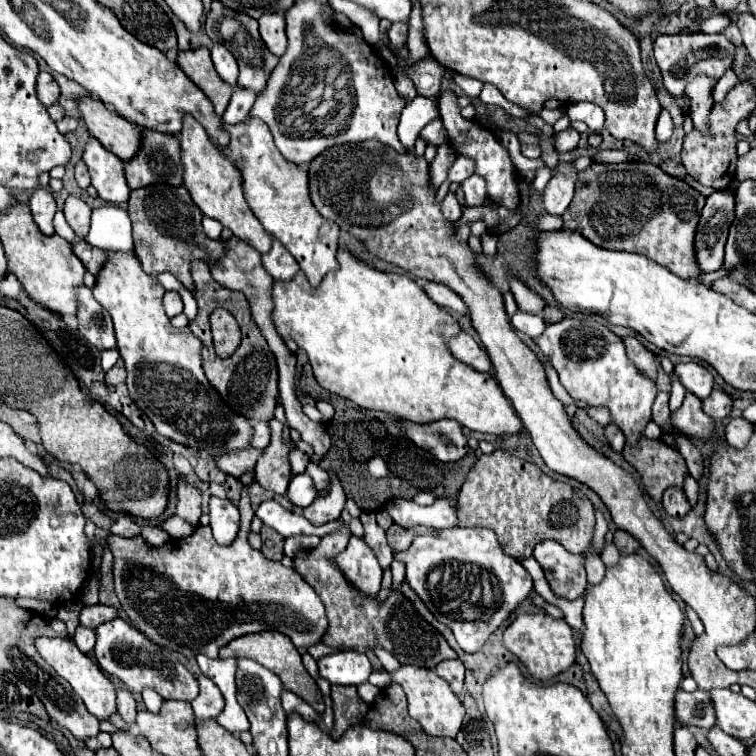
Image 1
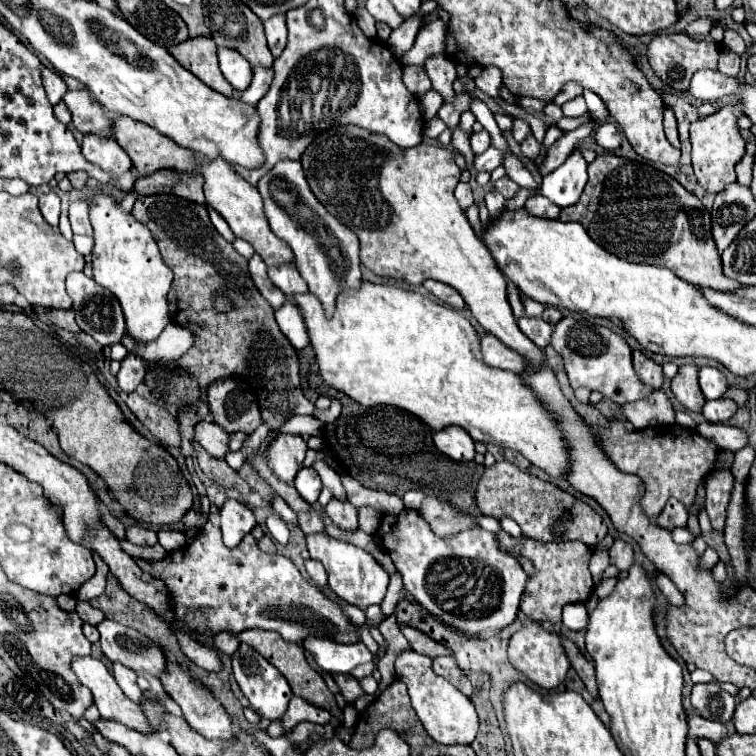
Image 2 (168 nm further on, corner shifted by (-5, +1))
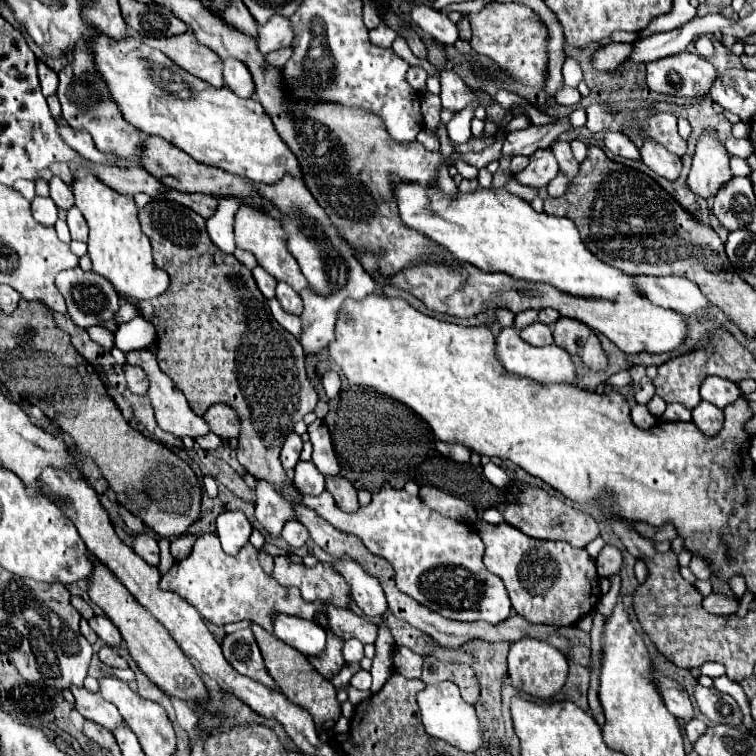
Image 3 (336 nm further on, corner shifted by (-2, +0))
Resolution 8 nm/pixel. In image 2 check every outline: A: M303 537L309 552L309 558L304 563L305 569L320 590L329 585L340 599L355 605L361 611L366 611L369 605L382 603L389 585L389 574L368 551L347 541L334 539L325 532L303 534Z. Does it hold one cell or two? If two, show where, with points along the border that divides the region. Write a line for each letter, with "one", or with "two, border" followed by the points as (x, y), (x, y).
A: two, border (309, 558), (317, 560), (323, 566), (328, 584)

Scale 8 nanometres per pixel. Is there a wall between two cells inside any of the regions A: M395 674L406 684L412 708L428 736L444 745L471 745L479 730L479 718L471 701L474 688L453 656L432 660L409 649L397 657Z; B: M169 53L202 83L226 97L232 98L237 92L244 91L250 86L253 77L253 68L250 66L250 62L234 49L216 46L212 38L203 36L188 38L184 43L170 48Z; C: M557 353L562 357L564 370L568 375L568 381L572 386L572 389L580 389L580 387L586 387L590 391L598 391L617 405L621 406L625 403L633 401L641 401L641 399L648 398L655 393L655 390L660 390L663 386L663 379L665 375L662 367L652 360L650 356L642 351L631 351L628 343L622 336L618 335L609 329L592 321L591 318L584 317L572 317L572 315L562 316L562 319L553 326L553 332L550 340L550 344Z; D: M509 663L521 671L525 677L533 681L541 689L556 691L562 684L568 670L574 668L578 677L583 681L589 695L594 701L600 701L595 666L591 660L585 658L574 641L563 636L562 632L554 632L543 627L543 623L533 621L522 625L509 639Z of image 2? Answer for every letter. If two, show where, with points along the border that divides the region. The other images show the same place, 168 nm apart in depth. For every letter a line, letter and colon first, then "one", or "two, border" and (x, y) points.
A: two, border (433, 660), (431, 668), (436, 673), (447, 678), (470, 698)
B: two, border (217, 46), (216, 55), (220, 72), (236, 92)
C: two, border (633, 351), (632, 365), (637, 376), (654, 390)
D: two, border (563, 636), (562, 646), (571, 667)

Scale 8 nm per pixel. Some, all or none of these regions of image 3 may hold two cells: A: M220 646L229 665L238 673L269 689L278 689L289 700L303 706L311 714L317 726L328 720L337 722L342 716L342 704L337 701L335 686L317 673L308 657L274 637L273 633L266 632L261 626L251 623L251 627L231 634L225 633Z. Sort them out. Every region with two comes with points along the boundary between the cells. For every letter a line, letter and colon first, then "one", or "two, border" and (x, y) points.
A: two, border (250, 627), (259, 648), (263, 665), (268, 675), (274, 681), (276, 688)

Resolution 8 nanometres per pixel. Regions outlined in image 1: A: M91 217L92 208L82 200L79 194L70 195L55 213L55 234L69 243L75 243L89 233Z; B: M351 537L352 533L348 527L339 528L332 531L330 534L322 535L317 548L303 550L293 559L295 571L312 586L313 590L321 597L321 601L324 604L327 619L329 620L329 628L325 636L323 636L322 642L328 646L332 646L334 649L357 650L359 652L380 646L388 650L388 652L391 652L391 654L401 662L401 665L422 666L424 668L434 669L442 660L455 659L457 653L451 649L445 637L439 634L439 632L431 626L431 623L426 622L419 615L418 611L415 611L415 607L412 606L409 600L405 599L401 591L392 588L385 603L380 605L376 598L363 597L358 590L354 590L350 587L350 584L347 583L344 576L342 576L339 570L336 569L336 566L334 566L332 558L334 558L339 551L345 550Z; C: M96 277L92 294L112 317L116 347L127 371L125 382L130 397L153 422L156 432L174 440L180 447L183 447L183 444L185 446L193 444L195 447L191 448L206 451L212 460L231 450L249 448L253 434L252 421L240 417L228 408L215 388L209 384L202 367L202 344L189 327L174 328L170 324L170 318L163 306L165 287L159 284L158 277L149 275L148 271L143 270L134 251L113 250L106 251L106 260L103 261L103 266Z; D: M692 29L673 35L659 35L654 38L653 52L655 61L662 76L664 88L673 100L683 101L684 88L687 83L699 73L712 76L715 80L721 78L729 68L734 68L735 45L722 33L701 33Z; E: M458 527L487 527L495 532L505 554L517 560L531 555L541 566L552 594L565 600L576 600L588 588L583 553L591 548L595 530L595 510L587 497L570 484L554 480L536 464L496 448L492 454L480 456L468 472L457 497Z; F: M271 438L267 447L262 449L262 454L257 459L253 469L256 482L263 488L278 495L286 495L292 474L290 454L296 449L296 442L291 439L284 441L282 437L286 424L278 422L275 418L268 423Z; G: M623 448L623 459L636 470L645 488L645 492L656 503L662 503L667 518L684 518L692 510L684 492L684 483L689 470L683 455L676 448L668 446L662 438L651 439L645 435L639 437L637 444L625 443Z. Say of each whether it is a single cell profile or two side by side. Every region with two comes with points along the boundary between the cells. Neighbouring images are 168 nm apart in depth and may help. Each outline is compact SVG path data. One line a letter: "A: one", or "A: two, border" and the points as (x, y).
A: two, border (60, 207), (64, 220), (78, 238)
B: one
C: one
D: one
E: two, border (532, 554), (533, 549), (541, 541), (553, 539), (572, 553), (582, 555)
F: one
G: two, border (683, 489), (674, 485), (670, 486), (662, 494), (662, 502)

